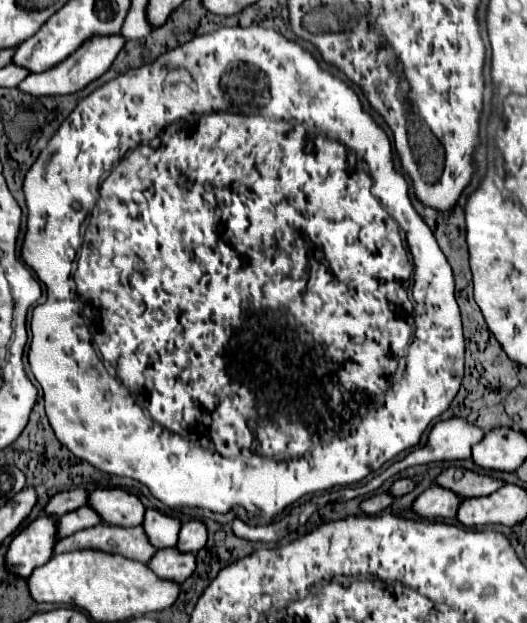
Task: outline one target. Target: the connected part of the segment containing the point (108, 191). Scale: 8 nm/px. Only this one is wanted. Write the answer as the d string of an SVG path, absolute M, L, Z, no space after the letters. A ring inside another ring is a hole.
M256 24L246 28L220 28L218 32L192 38L188 44L162 54L152 64L128 70L118 78L106 82L90 96L80 100L68 120L64 120L56 136L52 136L32 168L26 172L22 192L28 208L28 222L22 240L22 260L48 288L46 302L36 306L32 312L32 344L28 350L28 362L34 378L44 390L46 416L50 420L50 426L60 444L66 446L76 458L86 460L102 472L128 476L144 484L150 494L168 508L204 508L216 514L228 514L230 510L242 508L250 516L264 516L272 520L302 496L354 485L370 472L382 468L382 464L386 464L388 460L396 458L402 450L414 448L428 424L448 410L450 402L460 390L464 378L464 334L458 302L454 298L452 268L442 254L434 232L412 206L408 182L394 166L392 146L386 132L364 110L358 94L346 82L342 82L328 70L322 70L318 60L308 50L272 28ZM168 66L186 68L196 82L196 90L182 92L182 88L174 86L172 92L166 92L164 78L168 74ZM232 112L260 112L262 116L232 116ZM86 216L88 224L82 242L80 226ZM74 260L78 262L78 268L72 280ZM96 350L106 362L112 364L112 368L116 368L116 376L120 376L120 380L128 384L128 390L132 394L124 388L124 384L120 384L116 376L108 374ZM134 400L146 400L140 406L144 406L148 414L144 414L144 410Z

